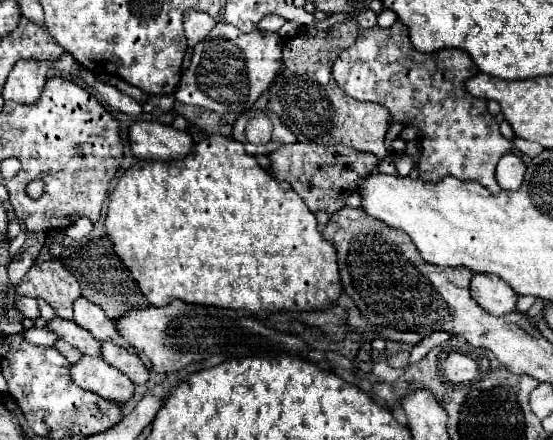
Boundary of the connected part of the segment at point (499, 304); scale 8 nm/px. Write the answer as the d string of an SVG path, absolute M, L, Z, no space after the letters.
M474 274L470 282L470 296L490 314L502 316L516 310L514 290L494 274Z

